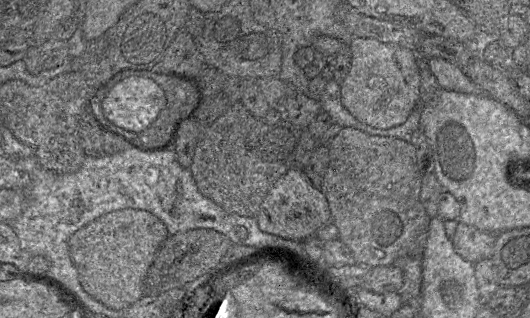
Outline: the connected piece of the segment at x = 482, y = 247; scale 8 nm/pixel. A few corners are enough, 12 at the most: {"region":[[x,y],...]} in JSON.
{"region":[[459,221],[457,254],[474,264],[491,259],[494,234]]}

